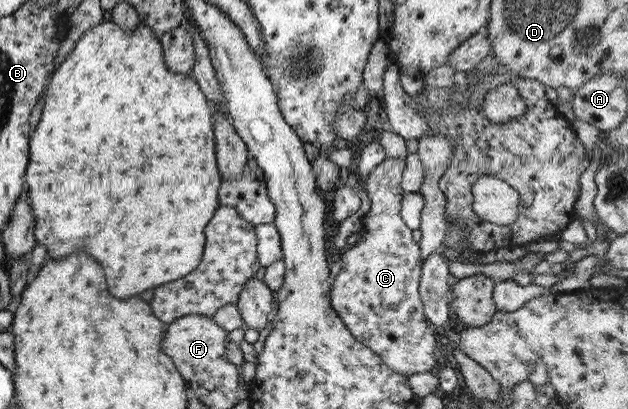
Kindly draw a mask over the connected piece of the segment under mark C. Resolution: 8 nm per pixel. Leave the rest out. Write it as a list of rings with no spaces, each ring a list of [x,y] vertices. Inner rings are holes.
[[[401,157],[385,158],[369,171],[364,188],[370,200],[370,207],[362,217],[362,228],[357,231],[358,241],[341,251],[339,272],[330,282],[329,294],[331,308],[339,316],[349,334],[357,342],[367,346],[372,353],[378,354],[391,370],[407,378],[411,374],[427,372],[435,364],[433,353],[436,349],[432,327],[427,326],[418,296],[418,281],[422,266],[422,262],[419,262],[420,248],[412,239],[412,230],[399,216],[403,193],[400,187],[403,167],[404,160]]]

